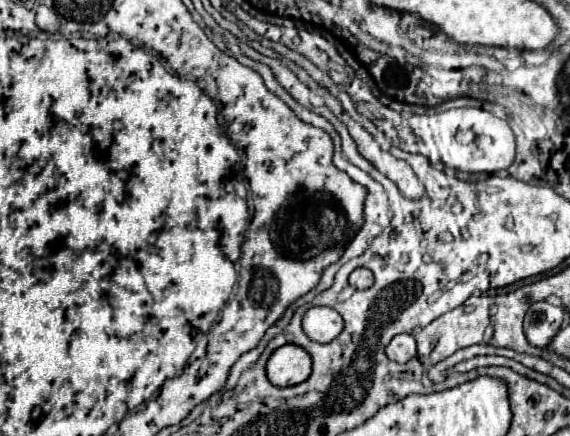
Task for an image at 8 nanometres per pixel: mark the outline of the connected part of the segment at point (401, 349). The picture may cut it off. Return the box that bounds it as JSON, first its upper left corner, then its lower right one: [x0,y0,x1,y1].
[387,333,417,363]

